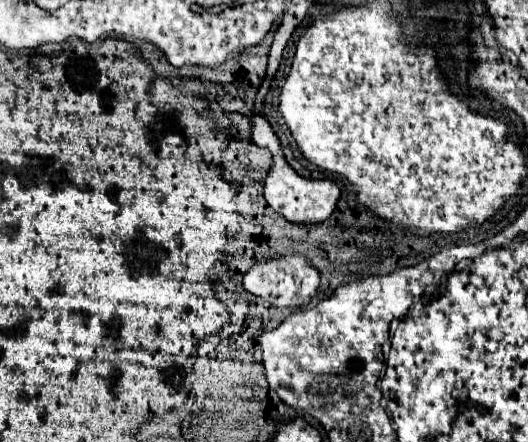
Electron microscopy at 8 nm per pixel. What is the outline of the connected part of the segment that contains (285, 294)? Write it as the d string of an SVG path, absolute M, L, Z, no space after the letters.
M285 255L285 257L271 257L261 259L251 265L251 269L243 277L243 287L269 301L275 307L303 307L307 305L319 287L319 271L309 263L303 255Z

